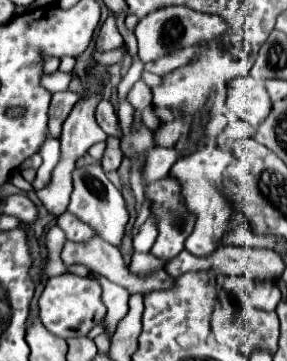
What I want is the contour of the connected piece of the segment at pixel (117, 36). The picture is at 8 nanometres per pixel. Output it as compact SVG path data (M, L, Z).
M108 16L108 20L106 20L106 22L102 24L102 28L100 28L100 34L98 34L98 40L96 40L96 50L106 52L106 50L120 48L122 44L124 44L124 38L122 38L122 34L118 32L116 18L114 18L114 16Z

